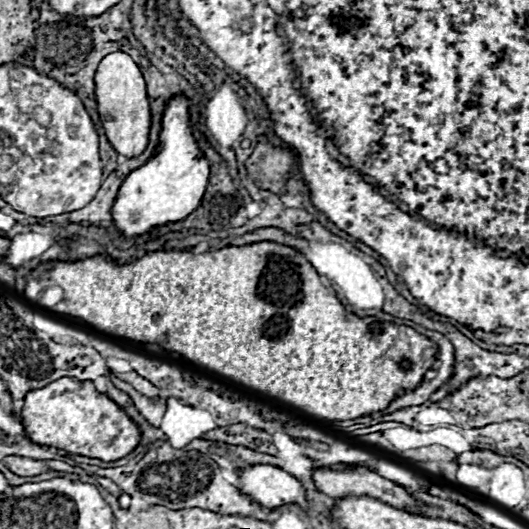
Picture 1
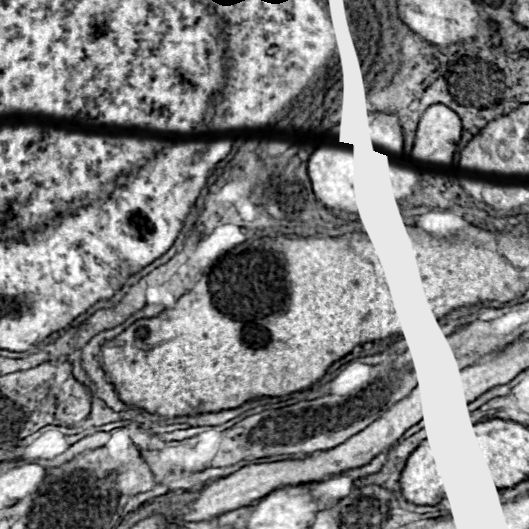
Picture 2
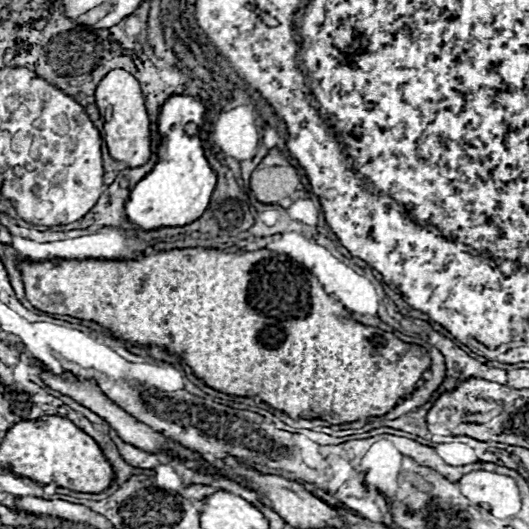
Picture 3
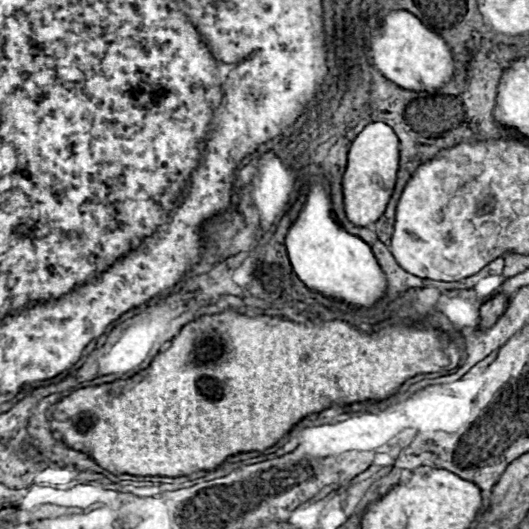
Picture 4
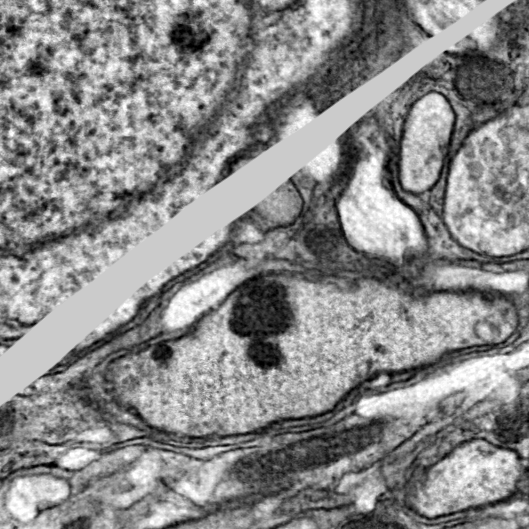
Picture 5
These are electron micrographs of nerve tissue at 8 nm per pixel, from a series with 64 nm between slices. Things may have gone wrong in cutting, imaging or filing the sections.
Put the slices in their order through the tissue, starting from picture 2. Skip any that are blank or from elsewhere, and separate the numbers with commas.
2, 3, 5, 1, 4

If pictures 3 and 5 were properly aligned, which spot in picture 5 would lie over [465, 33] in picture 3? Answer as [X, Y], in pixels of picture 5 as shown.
[76, 19]

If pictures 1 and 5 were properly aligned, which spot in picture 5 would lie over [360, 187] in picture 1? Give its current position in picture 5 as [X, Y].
[166, 195]

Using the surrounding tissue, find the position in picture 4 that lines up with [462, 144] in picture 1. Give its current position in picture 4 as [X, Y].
[33, 213]

